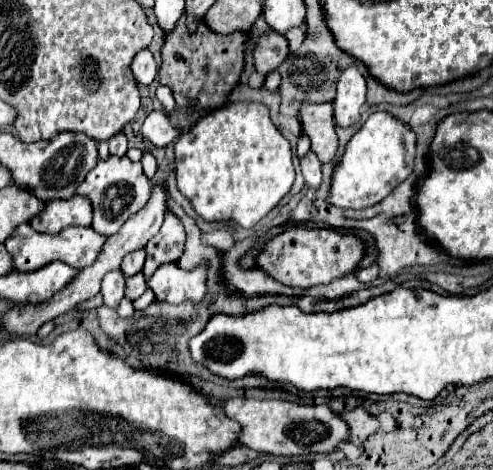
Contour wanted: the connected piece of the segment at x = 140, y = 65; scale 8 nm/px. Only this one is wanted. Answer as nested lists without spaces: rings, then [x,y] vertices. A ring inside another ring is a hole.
[[[141,50],[135,56],[135,60],[131,64],[131,70],[133,70],[133,76],[135,76],[135,80],[139,84],[149,86],[155,80],[155,76],[157,76],[157,66],[155,66],[153,54],[149,50]]]

